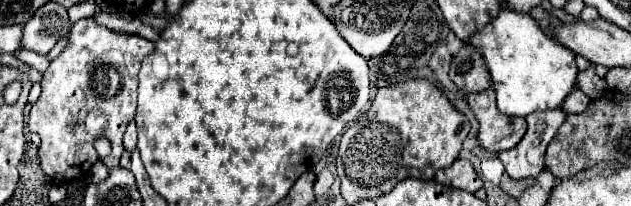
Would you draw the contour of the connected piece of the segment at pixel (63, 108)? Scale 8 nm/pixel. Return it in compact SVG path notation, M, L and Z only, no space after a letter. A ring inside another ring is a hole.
M95 17L83 19L81 23L75 23L71 29L69 45L61 51L57 59L51 61L49 69L43 73L41 79L41 97L33 105L29 113L29 131L39 133L41 145L39 145L39 159L41 159L41 169L57 183L81 179L89 173L89 167L95 161L103 161L107 167L117 167L119 157L123 153L123 133L127 123L135 117L137 109L137 87L139 87L139 69L141 61L153 51L153 43L139 37L139 35L119 35L115 31L109 31L105 25L99 25ZM105 135L113 151L109 157L99 157L93 141Z

